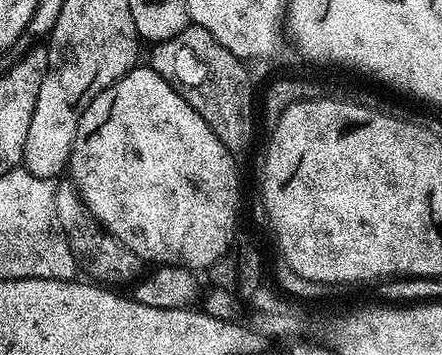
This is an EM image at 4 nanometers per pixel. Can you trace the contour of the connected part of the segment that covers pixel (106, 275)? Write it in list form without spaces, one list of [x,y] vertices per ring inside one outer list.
[[[64,179],[57,184],[54,211],[58,211],[60,229],[64,232],[64,239],[70,247],[77,266],[83,272],[85,269],[92,276],[89,278],[93,282],[103,283],[108,287],[120,287],[116,285],[129,284],[131,286],[141,280],[146,269],[145,262],[141,261],[138,255],[134,255],[130,247],[114,239],[100,226],[98,219],[86,207],[86,203],[80,197],[80,192],[76,190],[71,180]]]

